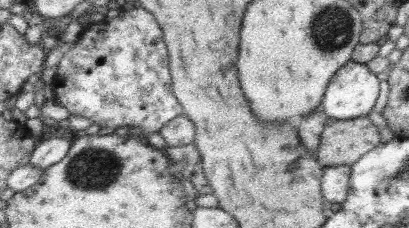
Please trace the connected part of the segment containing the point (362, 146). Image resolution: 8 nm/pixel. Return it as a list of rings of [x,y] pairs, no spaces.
[[[368,116],[347,121],[329,118],[315,155],[323,167],[351,167],[380,143],[379,129]]]

